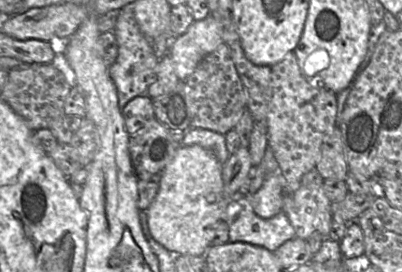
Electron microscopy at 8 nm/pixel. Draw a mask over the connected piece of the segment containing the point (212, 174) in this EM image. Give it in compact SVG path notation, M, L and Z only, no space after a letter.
M179 145L171 162L160 173L157 195L145 210L151 236L176 255L204 256L217 225L224 220L226 201L223 164L199 145Z

